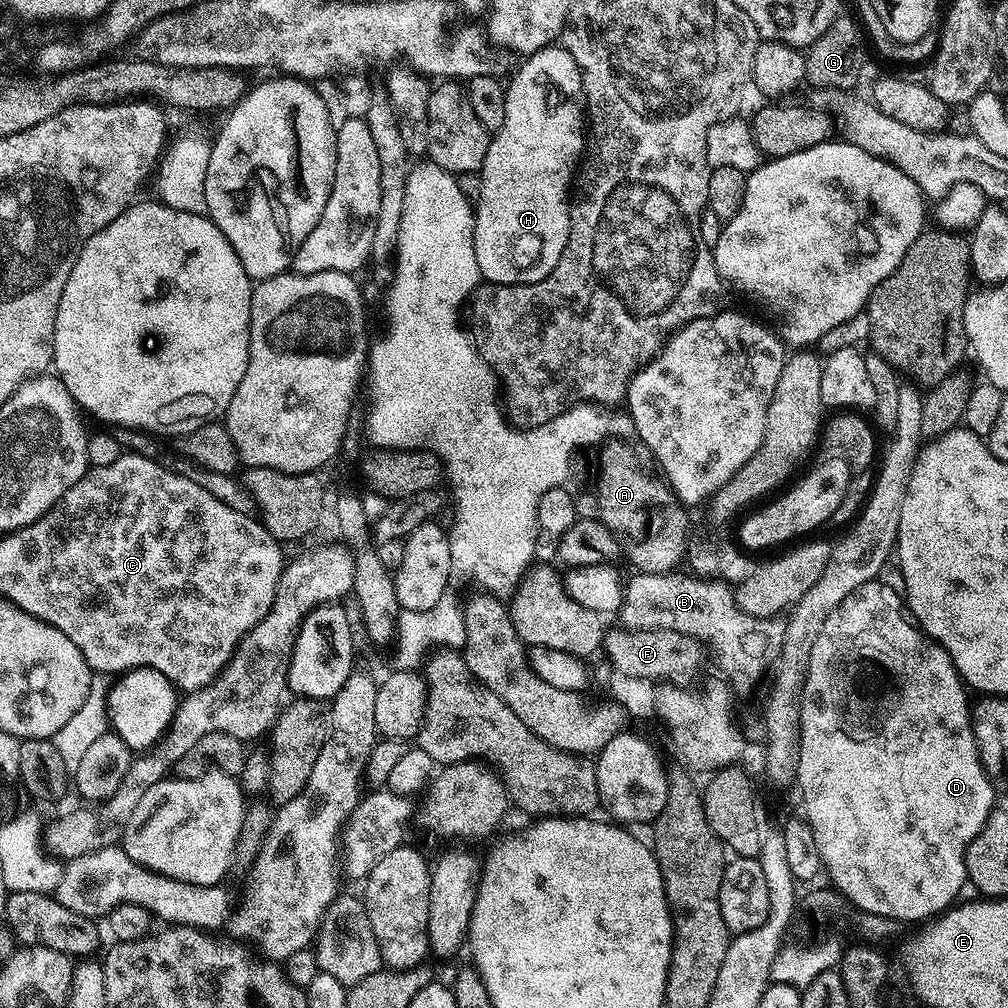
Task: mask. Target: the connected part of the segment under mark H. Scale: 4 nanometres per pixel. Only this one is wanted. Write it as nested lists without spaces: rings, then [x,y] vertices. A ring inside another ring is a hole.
[[[563,46],[540,48],[523,61],[524,65],[507,81],[506,118],[502,126],[495,129],[488,141],[486,158],[479,170],[482,182],[481,198],[474,204],[476,225],[474,226],[474,254],[478,258],[478,270],[481,277],[489,284],[533,284],[550,274],[554,266],[558,266],[558,258],[562,258],[562,250],[566,250],[566,242],[570,234],[570,189],[574,184],[574,173],[582,159],[586,147],[586,101],[584,99],[584,75],[574,62],[574,58]]]

